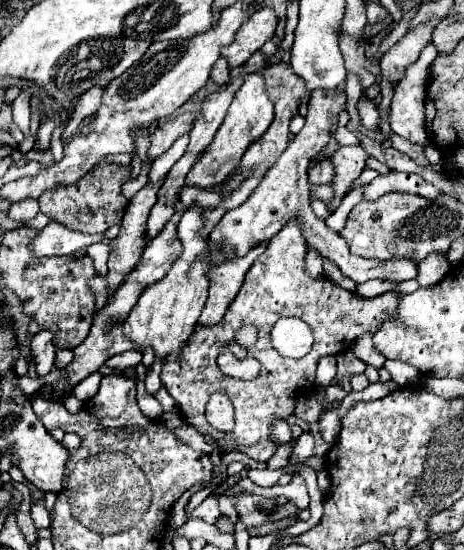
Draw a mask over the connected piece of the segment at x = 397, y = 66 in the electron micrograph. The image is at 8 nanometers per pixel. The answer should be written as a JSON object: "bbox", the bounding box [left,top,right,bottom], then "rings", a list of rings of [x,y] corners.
{"bbox":[379,24,437,82],"rings":[[[421,24],[415,30],[409,30],[389,52],[385,52],[379,60],[381,74],[389,82],[399,82],[403,78],[403,70],[419,58],[419,52],[423,50],[425,44],[431,42],[431,32],[437,26],[433,24]]]}

